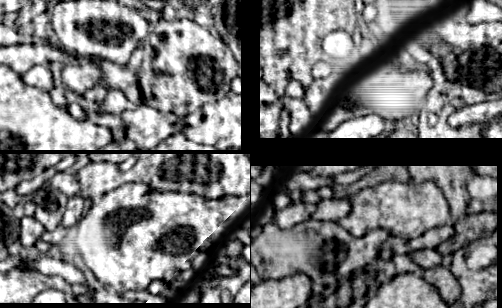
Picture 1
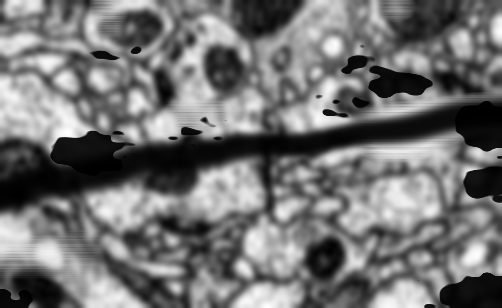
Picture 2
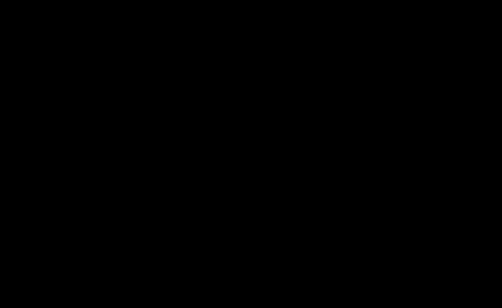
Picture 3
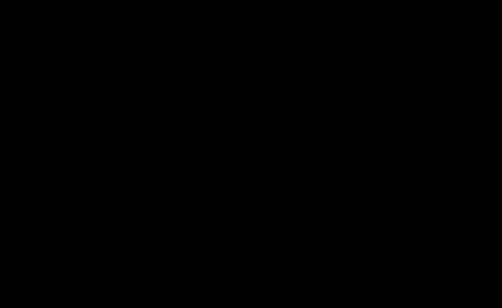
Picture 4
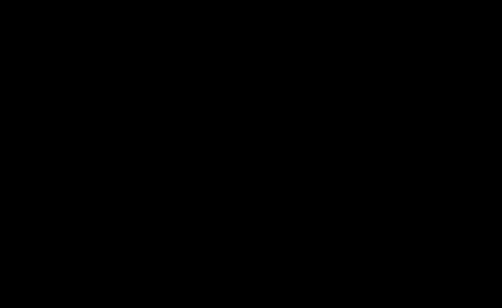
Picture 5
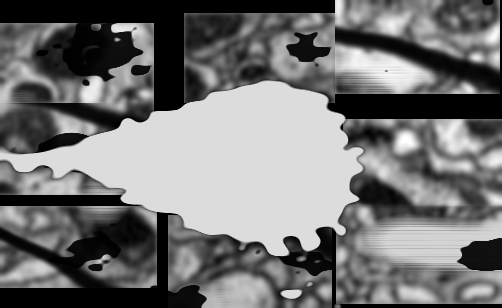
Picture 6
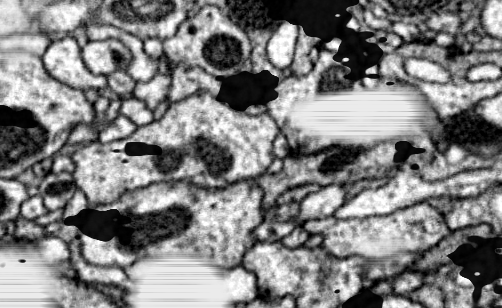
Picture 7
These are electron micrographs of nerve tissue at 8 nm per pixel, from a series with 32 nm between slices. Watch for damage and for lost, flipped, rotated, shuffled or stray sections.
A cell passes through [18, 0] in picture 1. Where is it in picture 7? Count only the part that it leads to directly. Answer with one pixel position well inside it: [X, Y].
[3, 15]

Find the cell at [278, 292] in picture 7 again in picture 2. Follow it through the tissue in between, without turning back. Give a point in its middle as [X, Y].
[320, 254]

